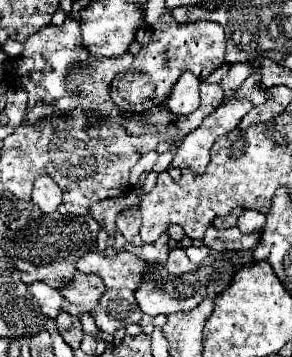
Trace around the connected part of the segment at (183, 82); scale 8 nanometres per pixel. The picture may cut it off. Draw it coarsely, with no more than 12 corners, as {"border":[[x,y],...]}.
{"border":[[183,72],[167,98],[173,114],[199,108],[199,80]]}

